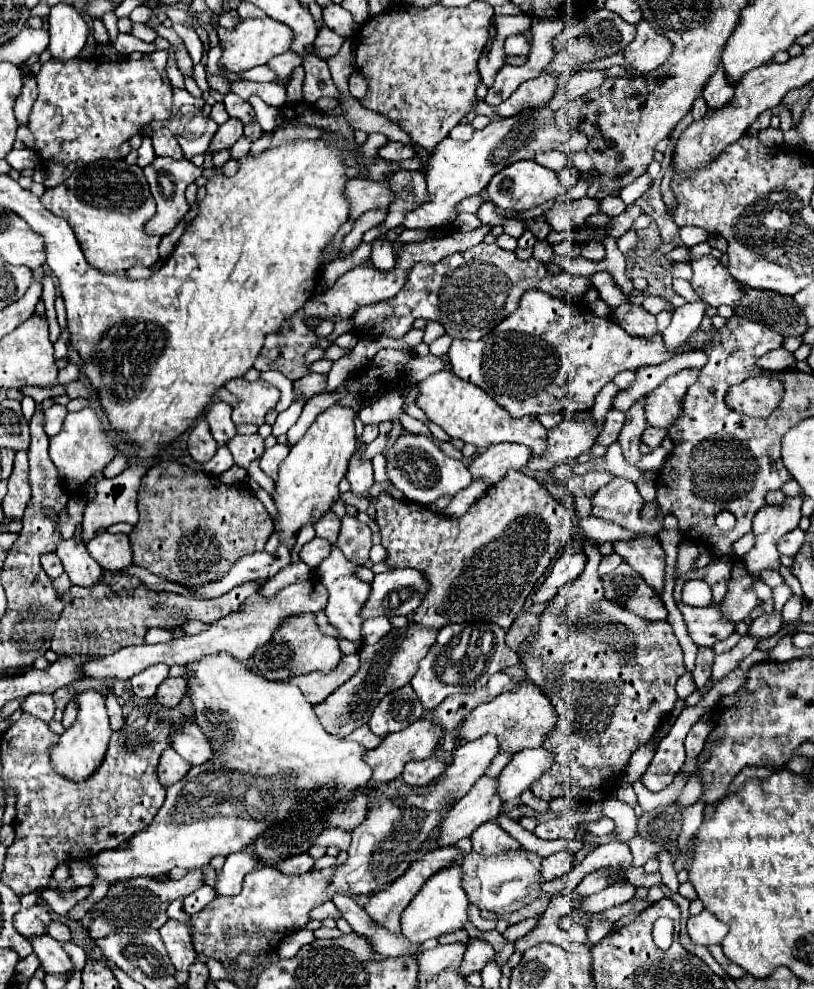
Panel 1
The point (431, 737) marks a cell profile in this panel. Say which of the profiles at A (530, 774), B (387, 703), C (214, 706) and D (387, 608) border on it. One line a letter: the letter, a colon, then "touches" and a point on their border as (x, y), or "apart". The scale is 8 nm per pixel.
A: apart
B: touches (405, 727)
C: touches (372, 771)
D: apart

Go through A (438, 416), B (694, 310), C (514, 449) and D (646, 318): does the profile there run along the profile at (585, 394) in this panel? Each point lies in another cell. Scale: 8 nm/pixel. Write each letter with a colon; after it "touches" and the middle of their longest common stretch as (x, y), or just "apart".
A: touches (486, 393)
B: touches (680, 344)
C: apart
D: touches (628, 332)

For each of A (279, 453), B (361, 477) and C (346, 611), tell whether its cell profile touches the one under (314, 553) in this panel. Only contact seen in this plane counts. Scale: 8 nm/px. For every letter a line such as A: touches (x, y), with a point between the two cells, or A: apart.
A: apart
B: apart
C: touches (324, 558)

